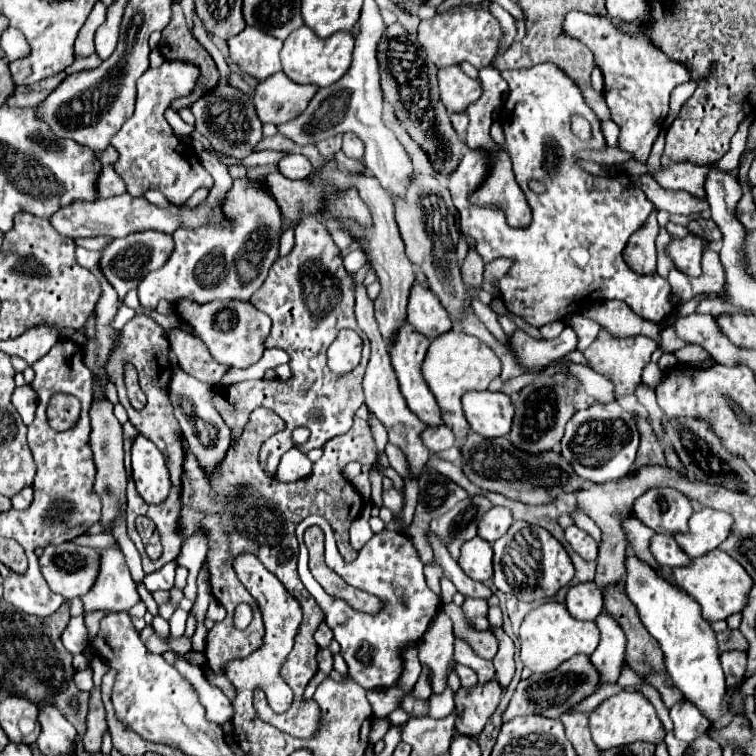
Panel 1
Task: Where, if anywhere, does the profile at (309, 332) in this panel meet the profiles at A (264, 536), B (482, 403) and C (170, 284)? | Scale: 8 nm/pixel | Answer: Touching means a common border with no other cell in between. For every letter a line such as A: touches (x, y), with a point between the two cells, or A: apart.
A: touches (266, 438)
B: apart
C: touches (264, 280)

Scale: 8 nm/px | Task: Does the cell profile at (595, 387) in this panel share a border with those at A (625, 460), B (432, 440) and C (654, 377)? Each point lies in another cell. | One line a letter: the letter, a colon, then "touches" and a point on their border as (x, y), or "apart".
A: touches (604, 402)
B: apart
C: apart

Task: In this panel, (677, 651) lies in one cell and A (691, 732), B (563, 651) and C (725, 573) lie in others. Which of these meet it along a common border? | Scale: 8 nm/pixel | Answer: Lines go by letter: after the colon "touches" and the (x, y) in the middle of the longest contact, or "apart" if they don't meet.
A: touches (697, 710)
B: apart
C: touches (693, 598)

